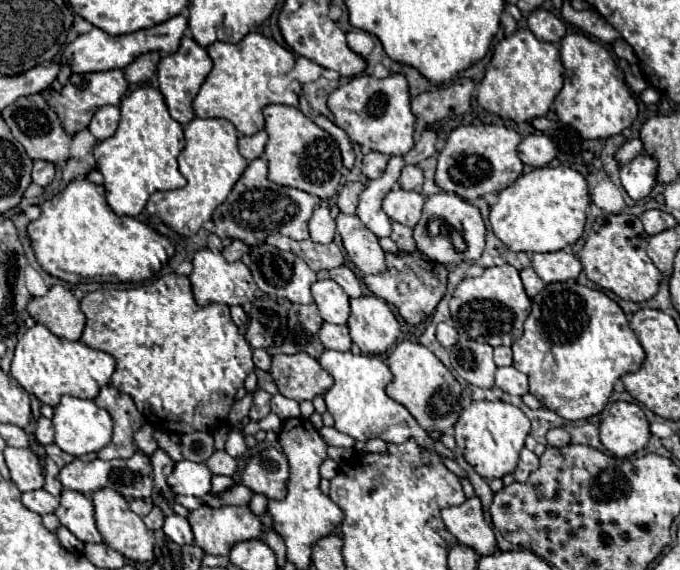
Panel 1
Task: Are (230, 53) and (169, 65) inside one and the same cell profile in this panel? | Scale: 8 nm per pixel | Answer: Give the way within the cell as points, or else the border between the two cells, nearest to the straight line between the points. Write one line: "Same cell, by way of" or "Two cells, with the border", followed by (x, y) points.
Two cells, with the border (195, 117), (192, 102), (200, 91), (200, 86), (202, 86), (213, 68), (212, 59), (208, 56), (206, 49)

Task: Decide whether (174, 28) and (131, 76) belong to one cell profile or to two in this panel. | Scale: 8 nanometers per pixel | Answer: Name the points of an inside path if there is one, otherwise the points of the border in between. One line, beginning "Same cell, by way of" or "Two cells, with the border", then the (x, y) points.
Two cells, with the border (123, 70), (138, 56), (146, 52), (158, 51), (162, 55)

